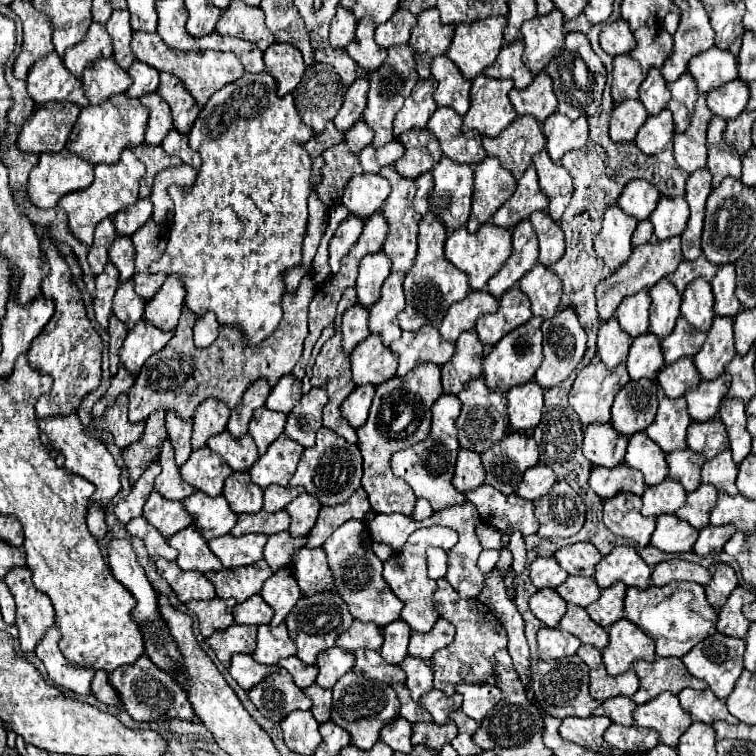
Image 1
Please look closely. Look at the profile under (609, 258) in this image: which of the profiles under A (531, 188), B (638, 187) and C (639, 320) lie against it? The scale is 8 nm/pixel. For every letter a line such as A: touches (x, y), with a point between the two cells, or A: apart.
A: apart
B: touches (627, 213)
C: apart

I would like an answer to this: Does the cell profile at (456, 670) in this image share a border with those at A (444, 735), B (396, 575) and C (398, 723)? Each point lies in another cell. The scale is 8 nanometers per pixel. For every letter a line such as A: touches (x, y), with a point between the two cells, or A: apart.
A: apart
B: touches (432, 599)
C: apart

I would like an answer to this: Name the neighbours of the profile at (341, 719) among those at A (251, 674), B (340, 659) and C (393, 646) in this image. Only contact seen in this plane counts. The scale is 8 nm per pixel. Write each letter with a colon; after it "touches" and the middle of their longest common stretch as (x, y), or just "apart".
A: apart
B: touches (340, 678)
C: apart

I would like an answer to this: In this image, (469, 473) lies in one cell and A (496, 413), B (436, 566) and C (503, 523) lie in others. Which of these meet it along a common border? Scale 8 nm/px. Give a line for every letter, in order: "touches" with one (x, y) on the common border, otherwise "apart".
A: touches (470, 450)
B: apart
C: touches (474, 488)

